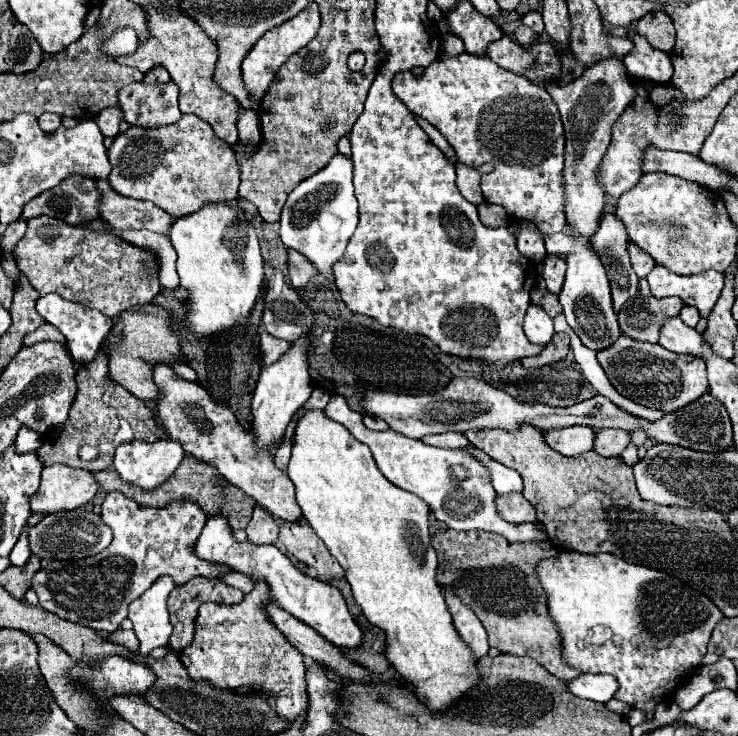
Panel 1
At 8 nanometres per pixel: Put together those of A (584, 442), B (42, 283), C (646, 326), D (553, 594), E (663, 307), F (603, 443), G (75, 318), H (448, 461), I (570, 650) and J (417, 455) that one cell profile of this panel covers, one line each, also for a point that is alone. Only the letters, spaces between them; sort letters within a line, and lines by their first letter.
A
B
C E
D I
F
G
H J

